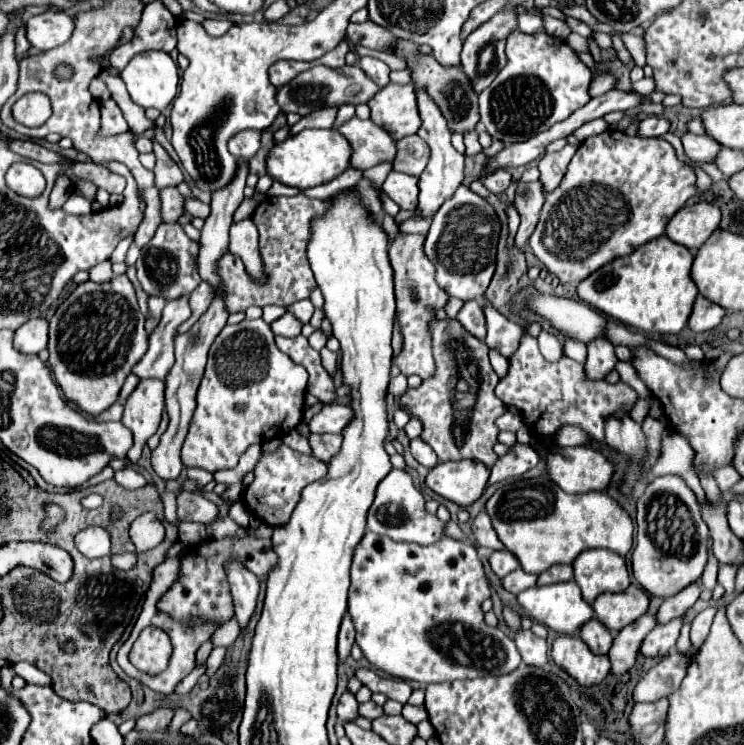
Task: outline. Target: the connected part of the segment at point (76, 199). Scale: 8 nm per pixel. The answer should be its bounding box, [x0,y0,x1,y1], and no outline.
[62,192,92,214]

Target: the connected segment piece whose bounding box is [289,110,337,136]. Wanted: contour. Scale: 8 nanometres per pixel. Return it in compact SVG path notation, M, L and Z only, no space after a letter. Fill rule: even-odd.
M315 110L313 114L303 116L297 124L289 126L289 136L295 136L305 128L331 128L335 122L335 114L337 110Z

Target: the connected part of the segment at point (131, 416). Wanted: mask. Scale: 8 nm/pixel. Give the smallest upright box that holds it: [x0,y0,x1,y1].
[121,378,165,462]

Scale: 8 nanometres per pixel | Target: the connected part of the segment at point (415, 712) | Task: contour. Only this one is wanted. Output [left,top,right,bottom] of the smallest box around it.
[403,704,427,724]

